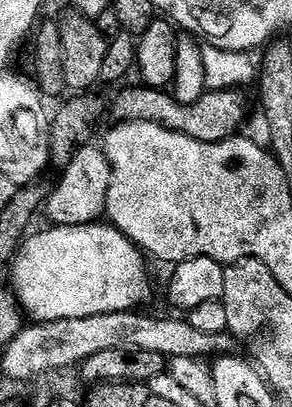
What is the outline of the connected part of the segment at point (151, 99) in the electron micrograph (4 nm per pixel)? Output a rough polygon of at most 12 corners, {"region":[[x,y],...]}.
{"region":[[120,88],[116,122],[152,121],[221,143],[249,120],[243,89],[183,105],[161,89]]}

